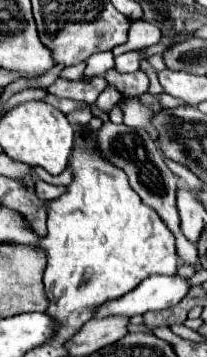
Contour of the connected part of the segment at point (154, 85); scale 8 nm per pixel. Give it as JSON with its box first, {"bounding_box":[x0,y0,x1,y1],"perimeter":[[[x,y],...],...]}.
{"bounding_box":[140,61,162,93],"perimeter":[[[142,61],[142,63],[140,63],[140,69],[144,69],[144,71],[150,75],[150,89],[148,89],[148,93],[162,93],[162,87],[160,87],[160,83],[158,83],[156,71],[148,65],[148,61]]]}

